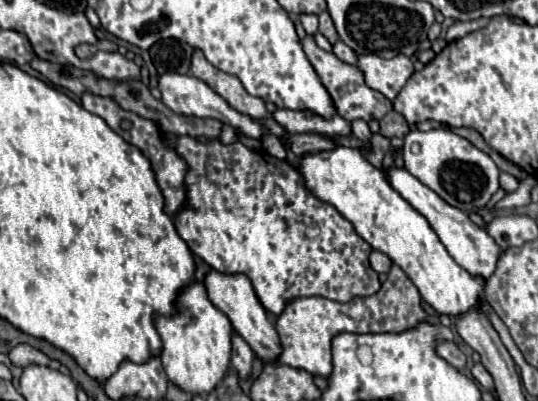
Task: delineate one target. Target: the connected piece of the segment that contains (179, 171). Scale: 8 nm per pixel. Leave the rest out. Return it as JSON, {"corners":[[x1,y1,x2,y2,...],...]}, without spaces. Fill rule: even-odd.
{"corners":[[85,92,81,94,81,104,85,110,101,116,111,130,115,130,125,142,137,146,153,164,153,170,155,170,155,176,157,176,157,184,165,196,165,212,169,216,175,216,177,212,181,212,185,206,187,206,187,184,185,184,185,174,187,174,187,162,183,158,179,158,179,154,169,148,163,140,163,134,159,130,159,126,155,126,155,122,135,114,135,112,127,112,123,110,113,98,107,98,107,96,95,96,91,92]]}

